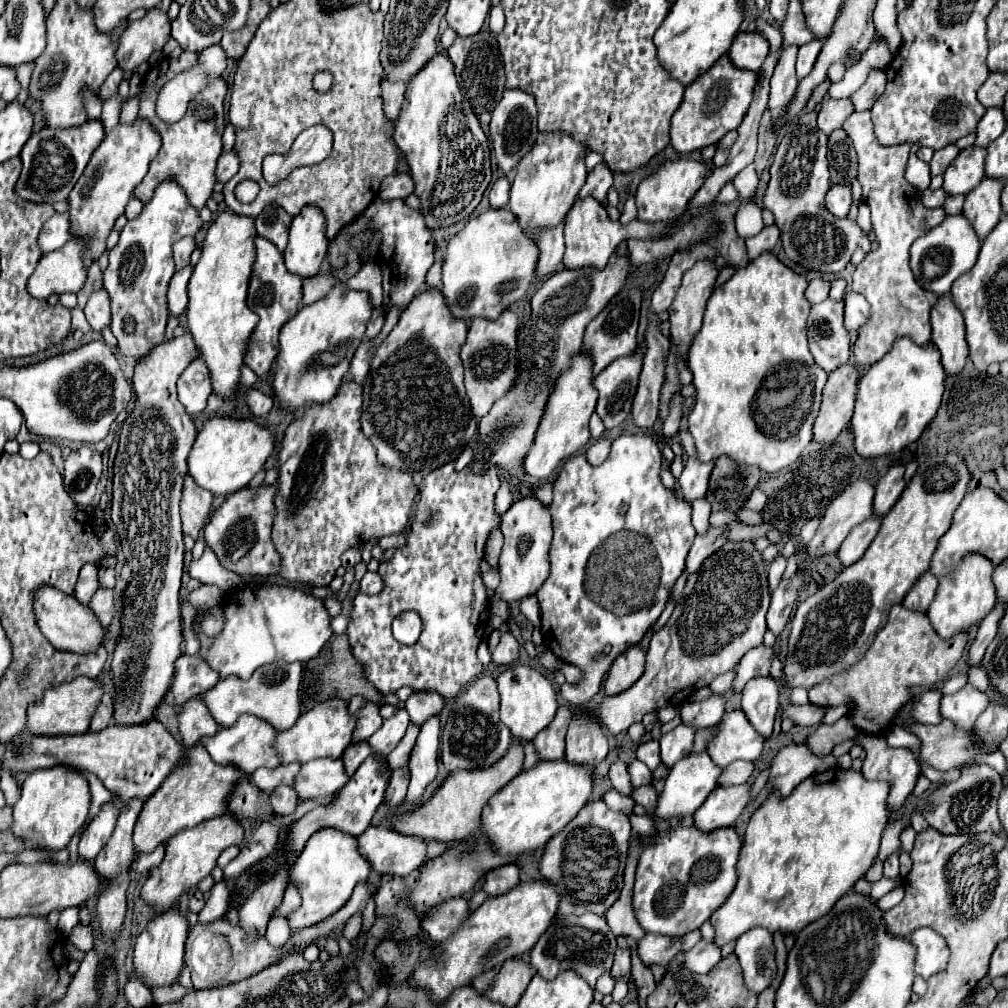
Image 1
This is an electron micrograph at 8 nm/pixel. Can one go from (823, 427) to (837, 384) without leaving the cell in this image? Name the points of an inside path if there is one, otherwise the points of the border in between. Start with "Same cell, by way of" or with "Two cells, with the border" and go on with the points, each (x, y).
Same cell, by way of (830, 406)

